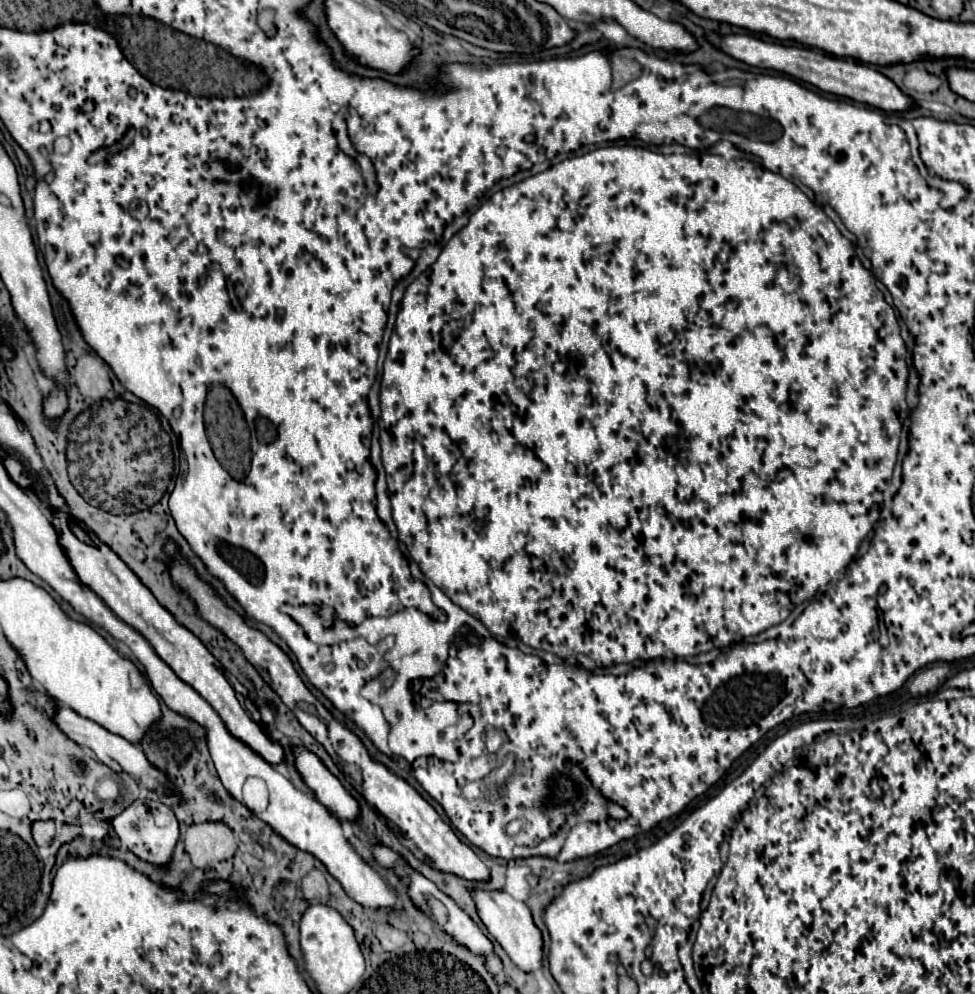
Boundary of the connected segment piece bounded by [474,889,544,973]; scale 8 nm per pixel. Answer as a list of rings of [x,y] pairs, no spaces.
[[[478,889],[474,891],[474,901],[476,901],[476,909],[482,923],[486,925],[490,935],[504,947],[508,957],[526,973],[534,973],[542,969],[544,939],[542,939],[542,931],[534,925],[530,909],[522,901],[516,901],[514,897],[510,897],[506,891]]]

